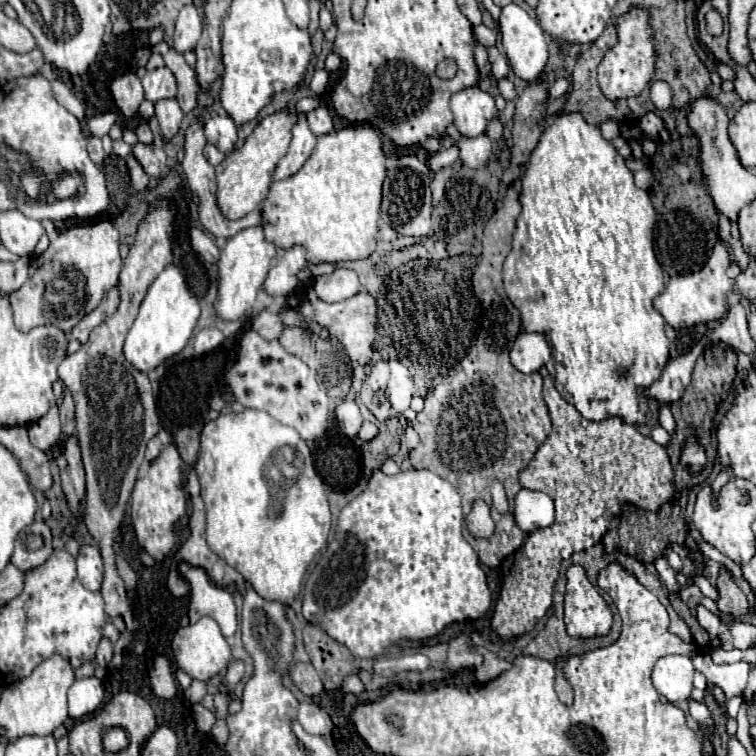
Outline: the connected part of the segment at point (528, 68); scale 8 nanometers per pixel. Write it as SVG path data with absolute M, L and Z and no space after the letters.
M508 4L508 6L502 8L500 34L502 34L504 52L506 52L508 60L510 60L510 66L514 70L514 74L520 76L522 80L528 80L528 82L538 80L542 76L544 66L546 66L546 60L548 60L548 44L544 40L544 34L542 34L540 24L534 18L530 18L526 14L526 10L522 10L520 6Z

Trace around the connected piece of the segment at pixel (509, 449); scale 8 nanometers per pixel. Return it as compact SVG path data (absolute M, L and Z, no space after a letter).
M520 180L514 182L510 188L504 190L502 196L502 204L500 208L494 212L494 216L490 218L490 222L484 226L484 250L480 256L480 262L474 270L472 276L472 286L476 290L476 296L484 308L484 318L480 324L480 334L476 344L470 348L470 354L460 362L462 372L452 372L450 376L436 376L432 380L432 388L428 390L426 396L426 406L422 412L416 414L416 418L412 420L412 428L416 430L416 434L420 436L420 444L418 448L410 450L410 462L414 468L418 470L430 470L436 472L438 476L442 476L444 480L448 480L452 486L458 488L464 504L470 504L476 498L482 498L486 504L492 504L490 500L490 484L492 480L500 480L508 492L508 502L510 502L510 510L506 516L500 516L496 512L492 512L492 518L496 522L496 532L492 538L488 540L476 540L470 534L466 534L464 538L470 542L470 546L474 548L474 552L478 554L480 562L486 566L498 566L506 556L514 554L522 542L526 540L526 532L522 532L518 528L518 524L514 522L514 494L518 494L518 490L522 488L520 484L520 472L530 464L530 460L534 458L534 452L538 450L538 446L546 440L546 436L550 434L550 416L546 410L546 402L542 398L542 376L540 374L520 374L508 358L510 346L514 342L514 338L520 332L520 316L518 310L514 308L514 304L508 300L506 292L504 292L504 284L502 284L502 264L510 252L512 246L512 234L516 230L516 218L520 214L520 202L518 202L518 194L520 194Z

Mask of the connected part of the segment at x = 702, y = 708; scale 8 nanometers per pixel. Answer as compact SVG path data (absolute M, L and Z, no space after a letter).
M690 700L690 716L692 716L696 722L700 722L700 724L706 724L706 726L710 728L710 732L712 732L712 726L714 726L714 722L712 722L712 718L710 718L710 712L708 712L706 704L700 704L700 702L694 702L694 700Z

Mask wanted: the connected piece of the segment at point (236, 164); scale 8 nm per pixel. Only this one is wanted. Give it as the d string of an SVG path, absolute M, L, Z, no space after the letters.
M296 110L276 112L272 116L262 118L260 124L250 134L250 138L246 138L244 146L234 150L232 154L228 154L224 158L224 162L216 168L218 206L228 220L238 220L238 218L246 216L248 212L260 208L260 204L272 184L270 178L274 174L274 168L290 146L290 126L294 126L294 114L298 114L298 112Z

